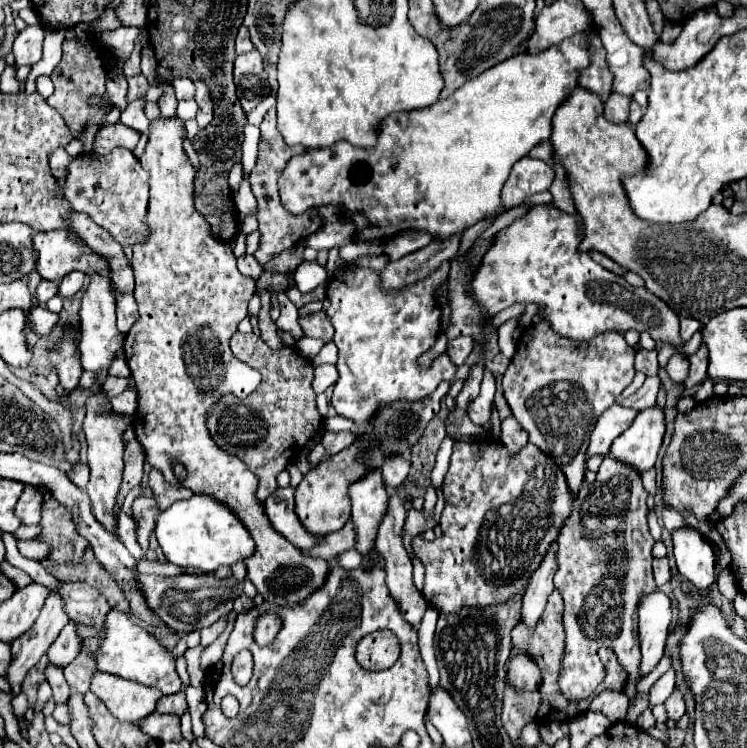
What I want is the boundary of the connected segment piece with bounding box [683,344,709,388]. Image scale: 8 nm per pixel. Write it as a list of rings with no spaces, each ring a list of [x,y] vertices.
[[[705,344],[699,346],[699,350],[689,356],[689,362],[691,362],[691,370],[689,370],[689,376],[687,380],[683,382],[685,388],[691,388],[691,386],[697,386],[701,384],[705,378],[707,378],[707,364],[709,364],[709,348]]]

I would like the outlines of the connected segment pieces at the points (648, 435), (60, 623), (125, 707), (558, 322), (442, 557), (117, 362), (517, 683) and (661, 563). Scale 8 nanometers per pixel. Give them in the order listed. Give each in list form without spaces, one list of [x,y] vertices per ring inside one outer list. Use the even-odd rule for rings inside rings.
[[[657,406],[647,408],[637,414],[633,424],[621,436],[617,436],[617,440],[613,440],[607,456],[643,474],[645,470],[653,468],[659,446],[663,442],[663,434],[665,434],[663,410],[659,410]]]
[[[53,590],[47,596],[35,624],[11,644],[13,664],[9,666],[7,680],[13,686],[13,694],[19,694],[25,674],[41,660],[41,656],[47,652],[47,648],[51,646],[51,642],[57,638],[57,634],[67,622],[69,618],[65,616],[63,596],[57,590]]]
[[[99,672],[93,676],[91,690],[95,696],[105,700],[107,708],[121,722],[139,722],[147,718],[163,696],[157,688],[143,686],[113,674]]]
[[[539,204],[529,210],[525,218],[515,220],[511,226],[495,234],[497,240],[493,240],[493,248],[487,250],[487,254],[481,260],[481,266],[471,282],[475,298],[481,302],[481,306],[495,316],[503,308],[515,304],[515,302],[537,302],[545,308],[545,318],[553,324],[553,330],[559,332],[561,336],[573,338],[573,340],[589,340],[601,332],[613,330],[613,332],[627,332],[627,330],[637,330],[637,332],[649,332],[655,342],[669,344],[673,348],[681,348],[683,340],[679,336],[679,318],[677,314],[657,296],[647,292],[647,288],[635,288],[629,282],[623,280],[623,276],[617,276],[597,262],[589,258],[587,252],[577,252],[577,246],[581,242],[577,228],[575,228],[575,218],[549,206],[549,204]]]
[[[477,436],[477,442],[455,440],[449,470],[443,480],[445,508],[439,522],[443,534],[433,542],[415,538],[413,544],[415,554],[425,564],[423,596],[439,612],[459,612],[463,606],[501,604],[525,588],[531,572],[557,540],[557,532],[571,512],[573,496],[569,496],[565,476],[547,454],[527,444],[521,452],[511,456],[505,444],[491,440],[489,436]]]
[[[123,356],[113,360],[113,366],[111,366],[111,376],[125,376],[125,378],[129,378],[129,376],[131,376],[129,366],[127,366],[127,360],[125,360]]]
[[[513,654],[507,666],[507,680],[517,690],[533,691],[541,684],[541,672],[531,656]]]
[[[655,560],[653,562],[653,576],[655,576],[657,588],[661,588],[663,584],[667,584],[671,580],[671,570],[669,570],[667,560]]]

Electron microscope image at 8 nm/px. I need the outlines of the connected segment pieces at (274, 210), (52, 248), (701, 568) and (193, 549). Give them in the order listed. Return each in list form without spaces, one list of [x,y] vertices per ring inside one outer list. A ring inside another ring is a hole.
[[[271,108],[263,122],[261,122],[261,142],[259,142],[259,158],[257,158],[257,164],[255,168],[251,170],[251,188],[253,188],[253,196],[257,198],[257,206],[259,206],[259,232],[261,232],[261,244],[255,252],[255,258],[259,264],[265,264],[273,254],[279,254],[299,242],[303,242],[307,236],[311,236],[313,232],[317,232],[323,224],[323,220],[319,218],[317,214],[317,208],[311,208],[303,214],[291,214],[285,210],[285,206],[281,204],[281,198],[279,198],[279,176],[281,172],[285,170],[287,162],[293,158],[293,156],[299,156],[303,154],[305,148],[289,148],[283,140],[281,140],[281,134],[277,132],[277,126],[275,126],[275,108]]]
[[[49,230],[49,232],[35,232],[33,234],[33,244],[39,252],[39,258],[37,258],[37,272],[45,278],[45,280],[51,280],[51,282],[59,282],[65,274],[73,272],[73,270],[81,270],[89,276],[93,274],[99,274],[99,276],[105,276],[107,280],[111,280],[111,268],[109,268],[109,260],[105,260],[105,256],[93,252],[85,242],[81,240],[73,240],[69,238],[71,234],[69,232],[63,232],[63,230]]]
[[[691,526],[671,532],[675,560],[681,576],[685,576],[699,594],[707,594],[715,582],[715,554],[709,542]]]
[[[195,494],[161,512],[157,516],[155,536],[171,564],[183,568],[195,566],[209,574],[219,566],[233,566],[255,554],[255,542],[239,516],[225,502],[207,494]]]

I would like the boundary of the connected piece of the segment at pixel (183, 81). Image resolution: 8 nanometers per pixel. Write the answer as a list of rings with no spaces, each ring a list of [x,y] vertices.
[[[175,78],[171,84],[175,88],[177,100],[191,100],[195,96],[195,86],[189,78]]]

